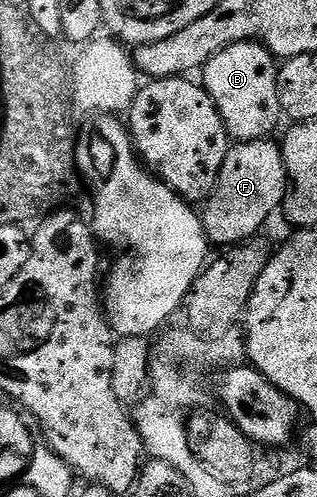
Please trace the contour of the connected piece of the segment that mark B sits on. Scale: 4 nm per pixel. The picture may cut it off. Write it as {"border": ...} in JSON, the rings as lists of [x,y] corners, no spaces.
{"border":[[[254,40],[236,42],[220,50],[200,69],[200,83],[212,102],[216,102],[216,110],[220,110],[231,141],[265,140],[273,133],[270,131],[278,120],[283,119],[278,97],[278,70],[276,57]]]}

